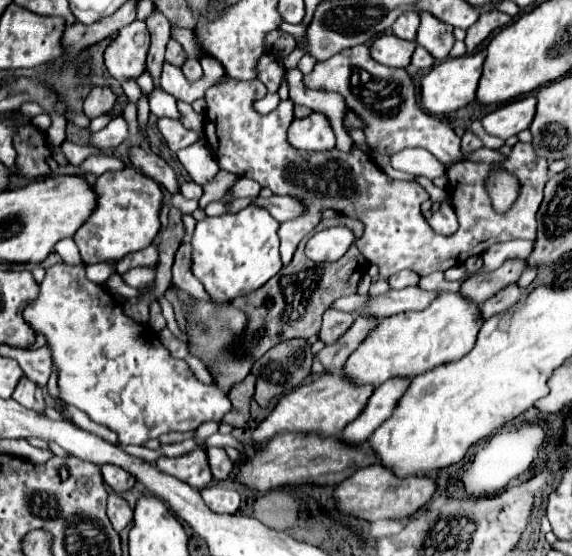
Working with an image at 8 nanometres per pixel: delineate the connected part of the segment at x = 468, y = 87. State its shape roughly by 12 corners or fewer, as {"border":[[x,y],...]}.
{"border":[[486,50],[445,59],[421,79],[421,105],[451,113],[475,99]]}

